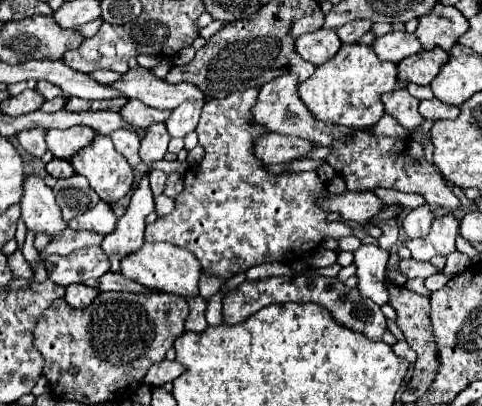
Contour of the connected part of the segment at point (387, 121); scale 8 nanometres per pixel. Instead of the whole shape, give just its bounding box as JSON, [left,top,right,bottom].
[373,113,409,135]

